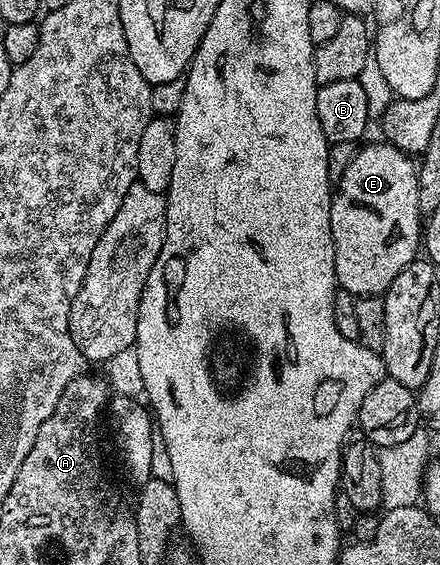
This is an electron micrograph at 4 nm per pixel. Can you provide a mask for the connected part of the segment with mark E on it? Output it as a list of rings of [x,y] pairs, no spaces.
[[[381,143],[368,145],[356,164],[347,168],[342,193],[336,196],[334,239],[340,257],[340,280],[345,291],[347,288],[358,296],[354,298],[374,298],[370,296],[393,289],[415,263],[418,252],[420,256],[424,244],[419,165],[396,145]]]

